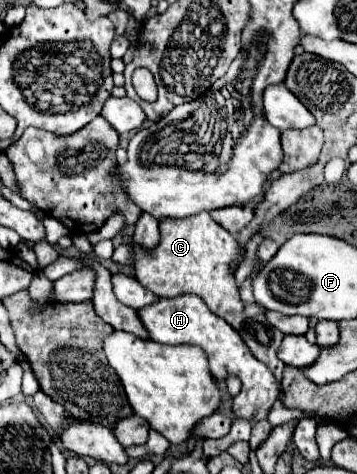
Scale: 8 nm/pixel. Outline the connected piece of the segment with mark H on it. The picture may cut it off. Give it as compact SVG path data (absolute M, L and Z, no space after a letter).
M184 295L178 299L160 299L158 303L154 303L154 307L146 307L138 311L138 315L154 341L164 345L190 343L190 345L202 347L204 353L208 355L210 371L216 379L226 379L228 373L240 377L242 399L234 399L234 405L232 405L236 417L252 419L252 423L258 423L258 419L264 419L266 413L272 409L274 401L280 395L274 373L250 353L250 349L240 339L240 335L224 319L214 315L200 297Z

